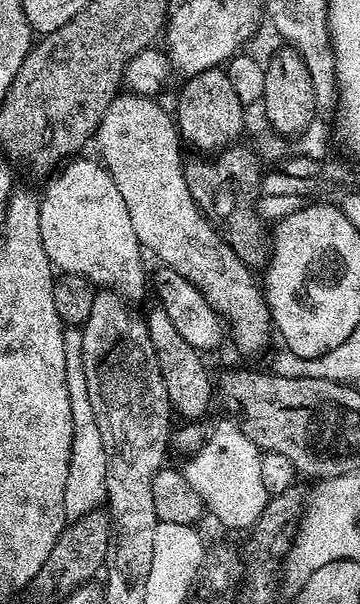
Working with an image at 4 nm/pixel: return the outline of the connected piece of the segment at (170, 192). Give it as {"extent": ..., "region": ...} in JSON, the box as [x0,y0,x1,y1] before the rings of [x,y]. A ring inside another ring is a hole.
{"extent":[94,91,274,353],"region":[[[124,91],[117,95],[110,103],[106,115],[102,115],[102,123],[96,128],[94,145],[100,148],[99,160],[113,177],[114,183],[122,193],[122,198],[126,201],[141,246],[148,253],[152,252],[160,260],[161,266],[182,275],[185,281],[190,281],[198,287],[202,296],[215,307],[217,313],[230,326],[230,341],[233,341],[242,352],[260,353],[267,347],[268,340],[274,337],[268,302],[265,301],[257,280],[255,283],[252,279],[253,270],[249,269],[246,263],[242,263],[238,255],[234,255],[231,247],[224,242],[220,230],[194,203],[190,195],[190,187],[186,187],[185,158],[180,157],[180,145],[182,146],[180,131],[176,127],[173,114],[169,110],[167,113],[158,102],[159,100],[143,97],[141,93],[131,91]]]}

